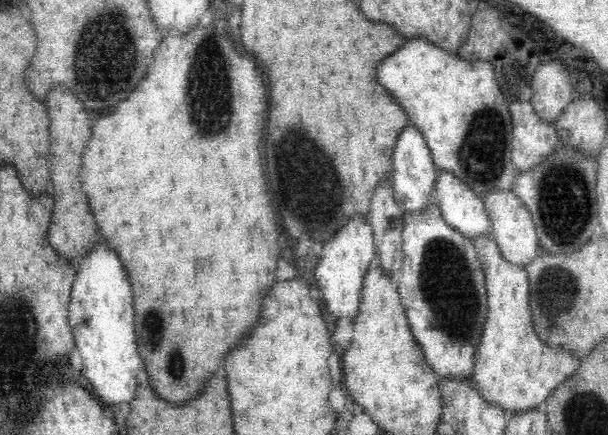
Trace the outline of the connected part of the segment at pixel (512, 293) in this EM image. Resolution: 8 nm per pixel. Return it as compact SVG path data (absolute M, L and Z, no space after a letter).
M491 231L484 235L472 236L471 240L479 257L487 290L487 314L480 339L476 344L472 379L485 401L500 404L508 415L542 407L546 401L545 397L557 386L558 382L564 381L571 375L581 359L572 350L564 346L552 346L552 344L545 343L536 334L529 305L530 285L525 267L511 263L504 258L503 251L498 247Z

